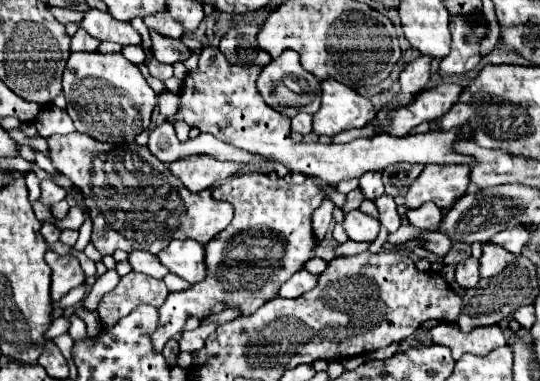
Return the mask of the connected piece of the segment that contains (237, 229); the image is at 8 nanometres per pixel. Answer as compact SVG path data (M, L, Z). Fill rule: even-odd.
M264 172L234 174L230 180L220 182L212 190L214 200L222 200L234 206L232 224L206 244L204 264L206 278L192 284L186 290L170 292L160 308L158 332L154 332L154 346L158 350L170 338L182 332L188 318L206 318L214 306L222 304L226 308L238 308L242 316L254 314L262 304L278 296L280 286L298 272L306 260L314 256L318 240L312 230L312 212L322 204L324 192L316 184L284 184L268 182Z

